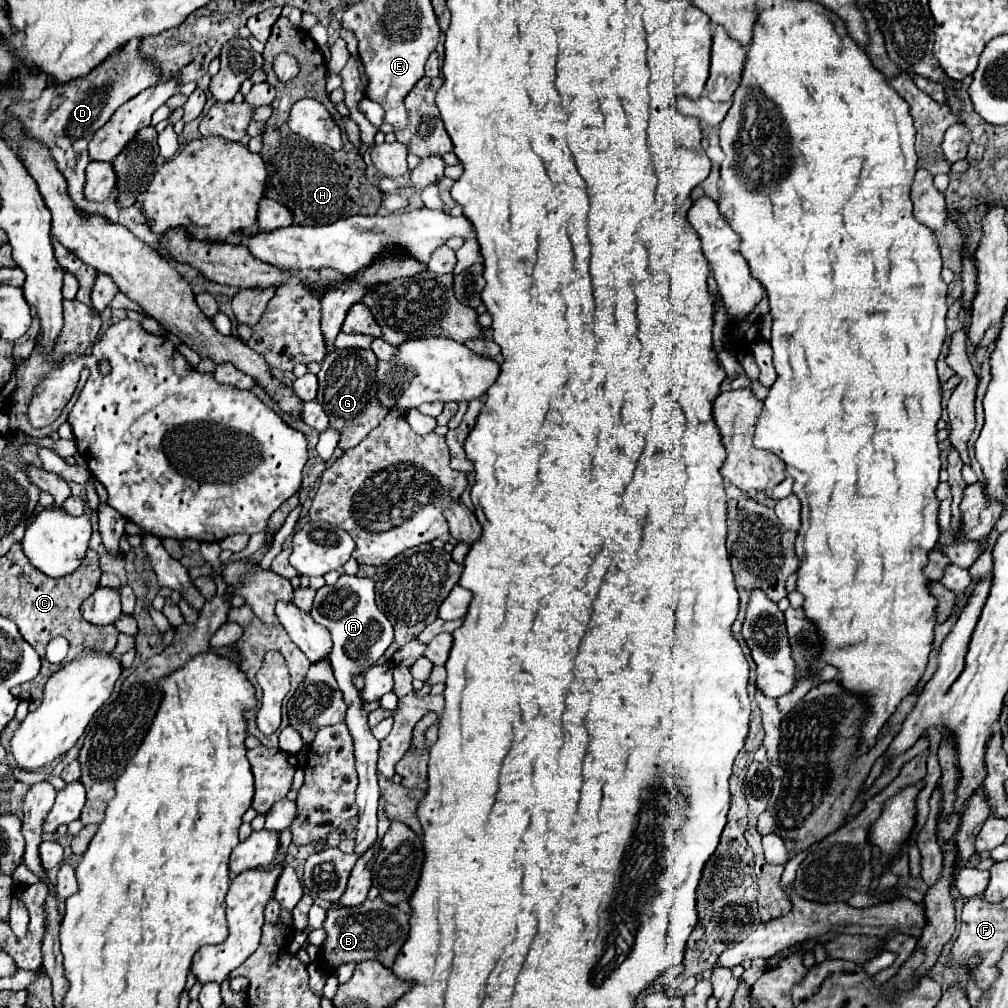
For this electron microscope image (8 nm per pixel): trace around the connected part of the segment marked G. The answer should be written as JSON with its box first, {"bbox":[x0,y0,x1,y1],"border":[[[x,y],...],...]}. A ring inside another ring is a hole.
{"bbox":[316,348,388,450],"border":[[[370,348],[334,350],[322,362],[322,370],[318,372],[320,386],[316,400],[330,416],[330,428],[340,432],[340,450],[350,450],[360,444],[388,412],[382,404],[378,404],[378,398],[374,398],[374,366],[378,366],[378,356]]]}

